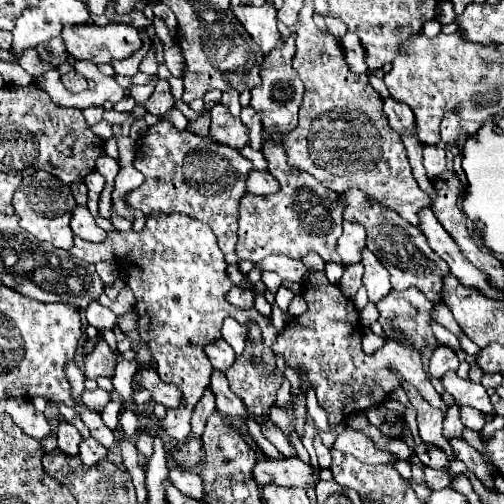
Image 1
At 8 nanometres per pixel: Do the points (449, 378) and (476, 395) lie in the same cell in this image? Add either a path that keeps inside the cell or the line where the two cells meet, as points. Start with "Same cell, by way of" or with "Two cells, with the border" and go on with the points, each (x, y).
Same cell, by way of (463, 390)

